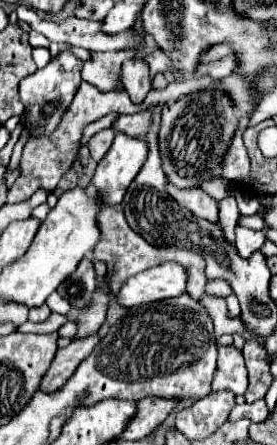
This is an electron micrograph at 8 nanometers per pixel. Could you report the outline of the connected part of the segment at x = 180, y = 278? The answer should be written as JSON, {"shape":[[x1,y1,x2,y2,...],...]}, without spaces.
{"shape":[[162,263,146,269,122,283,116,301,122,307,136,307,168,297,178,297,186,289,186,271,178,263]]}

